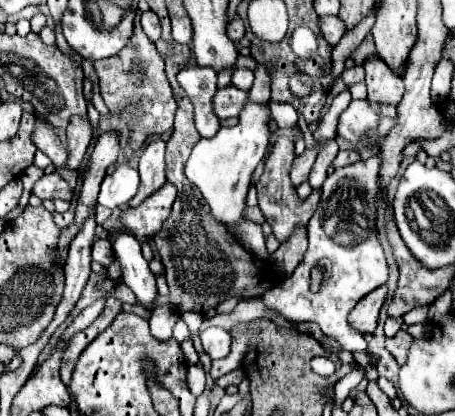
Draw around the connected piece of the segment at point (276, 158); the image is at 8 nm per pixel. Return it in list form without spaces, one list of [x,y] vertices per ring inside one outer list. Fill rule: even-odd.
[[[280,136],[276,140],[272,152],[266,158],[266,166],[264,166],[264,172],[262,172],[260,180],[256,182],[258,206],[264,212],[266,222],[272,226],[272,232],[280,242],[286,242],[296,232],[296,228],[304,228],[308,224],[308,220],[312,218],[312,212],[316,210],[318,200],[320,200],[320,192],[312,192],[306,200],[298,198],[296,189],[289,177],[294,159],[294,142],[286,136]]]

